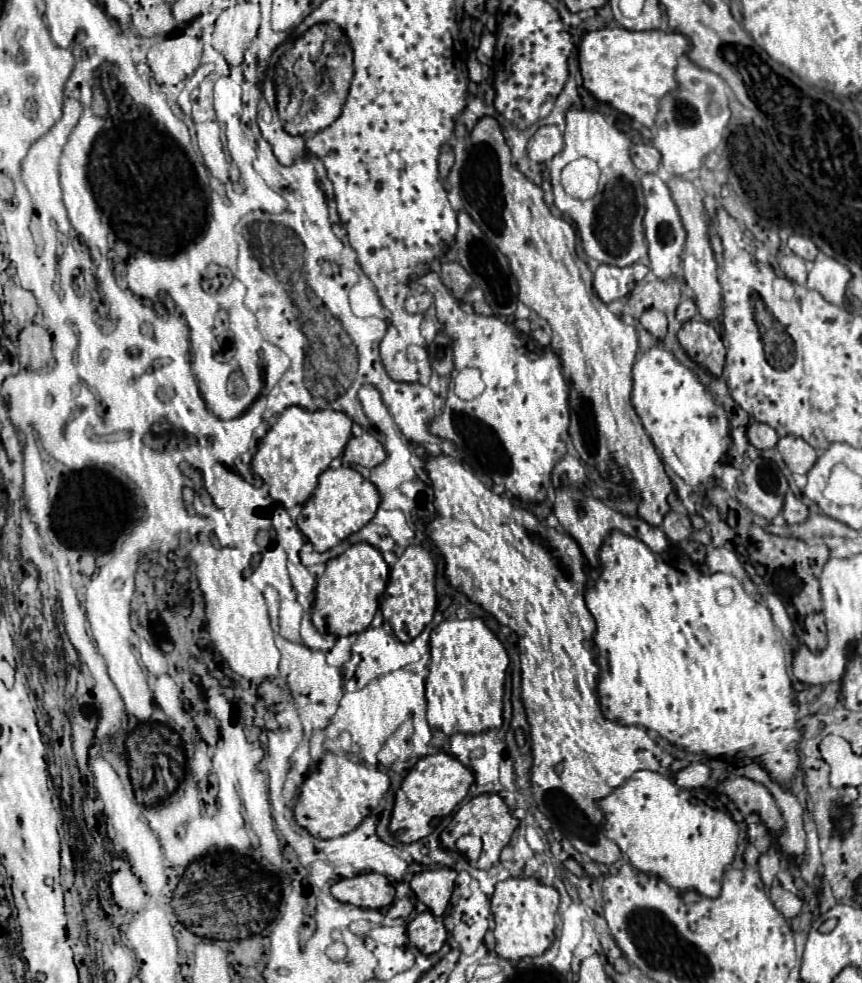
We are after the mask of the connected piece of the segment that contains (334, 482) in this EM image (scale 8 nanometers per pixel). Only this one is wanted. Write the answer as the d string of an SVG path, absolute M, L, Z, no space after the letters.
M341 466L337 470L327 468L319 476L315 492L303 504L303 510L295 524L307 536L307 540L313 544L317 552L325 552L343 538L347 538L349 534L363 528L367 522L371 522L377 508L379 508L379 492L367 478L363 478L357 470L349 466Z

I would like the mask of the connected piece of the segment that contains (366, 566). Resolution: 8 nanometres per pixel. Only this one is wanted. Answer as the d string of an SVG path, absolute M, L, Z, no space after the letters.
M367 542L353 544L337 558L327 560L325 574L317 580L313 592L313 610L311 610L313 626L321 634L337 634L337 636L353 636L363 632L365 628L369 628L379 608L379 598L387 586L387 580L389 580L387 562L383 560L381 552Z

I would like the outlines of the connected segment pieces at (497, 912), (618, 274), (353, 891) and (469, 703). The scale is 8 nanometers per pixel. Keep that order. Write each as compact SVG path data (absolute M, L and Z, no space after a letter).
M509 878L495 884L491 896L491 912L495 918L495 952L507 960L533 958L543 954L555 938L555 912L559 908L559 892L553 886L539 884L535 878Z
M641 262L633 264L633 266L625 266L625 268L617 268L617 266L607 266L601 264L595 270L595 278L593 278L593 288L597 292L597 296L609 304L617 298L625 298L639 280L645 278L645 274L649 272L649 268Z
M367 872L367 874L357 874L353 878L337 880L331 886L331 894L339 902L347 902L359 908L381 910L393 902L395 886L387 876Z
M448 618L429 638L431 664L425 682L427 722L431 728L453 734L479 734L503 724L503 684L509 666L507 652L481 618Z

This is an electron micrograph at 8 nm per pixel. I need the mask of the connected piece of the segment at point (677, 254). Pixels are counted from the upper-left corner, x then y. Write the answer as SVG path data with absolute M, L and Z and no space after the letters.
M645 174L641 178L643 194L645 194L645 218L643 218L643 228L645 228L645 238L649 244L649 268L659 280L669 280L681 270L681 254L685 250L685 238L687 232L681 224L681 216L677 212L677 206L669 194L667 184L657 178L655 174Z

